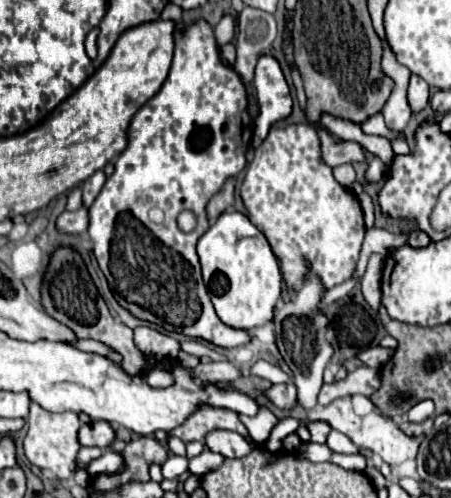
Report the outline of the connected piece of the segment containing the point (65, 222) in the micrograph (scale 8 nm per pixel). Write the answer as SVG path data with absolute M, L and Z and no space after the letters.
M81 207L77 211L63 211L57 217L57 231L59 233L67 233L67 235L81 235L87 231L89 225L89 217L87 217L87 209Z

